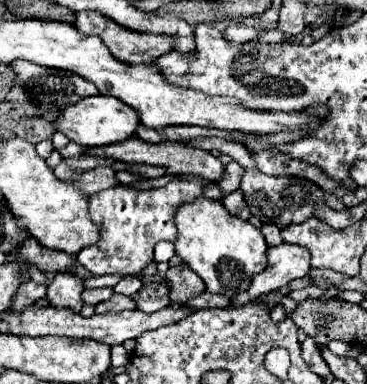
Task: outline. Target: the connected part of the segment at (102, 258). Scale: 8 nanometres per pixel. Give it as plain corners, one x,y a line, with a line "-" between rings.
187,175
187,179
183,177
175,177
171,183
167,183
163,189
151,189
151,191
137,191
137,189
127,189
127,187
111,187
107,191
99,191
95,195
89,197
89,213
91,219
99,225
99,241
93,247
85,247
79,255
77,261
93,275
109,275
109,273
129,273
135,275
141,269
145,269
151,261
153,261
153,249
159,241
175,241
177,237
177,229
175,229
175,209
179,209
179,205
191,203
197,197
203,195
203,187
209,185
211,181
199,175

